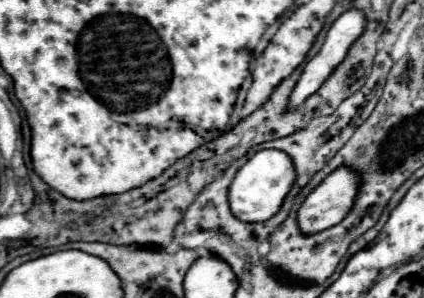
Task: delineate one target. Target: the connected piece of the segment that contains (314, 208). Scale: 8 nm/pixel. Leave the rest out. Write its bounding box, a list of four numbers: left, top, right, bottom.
[297,169,359,233]

